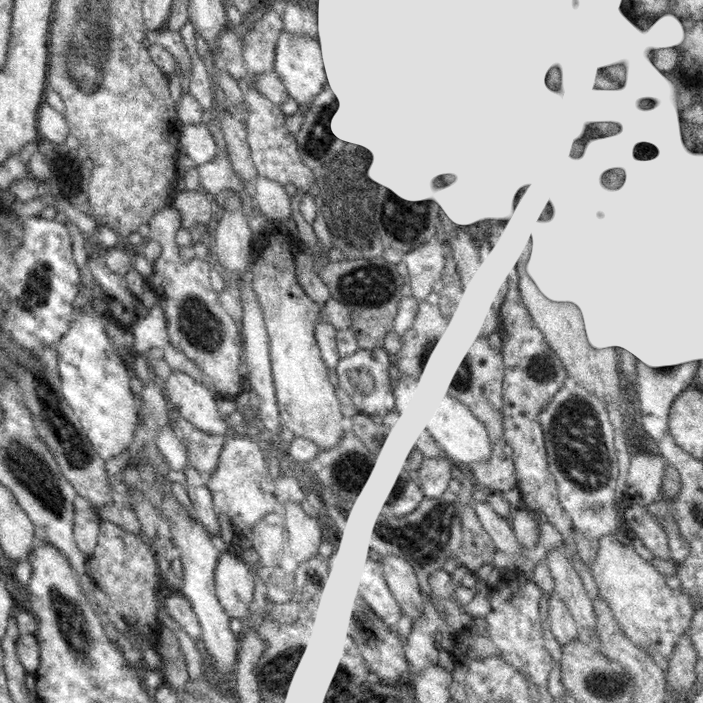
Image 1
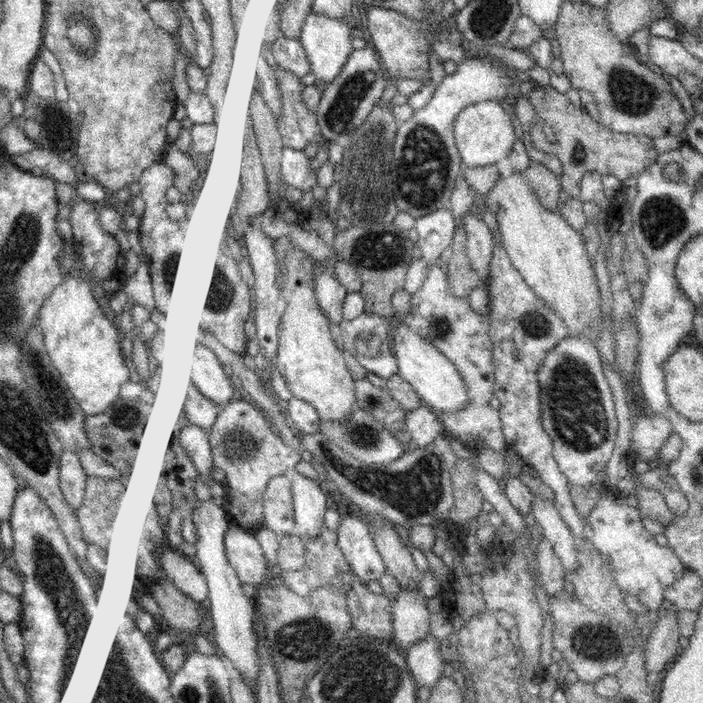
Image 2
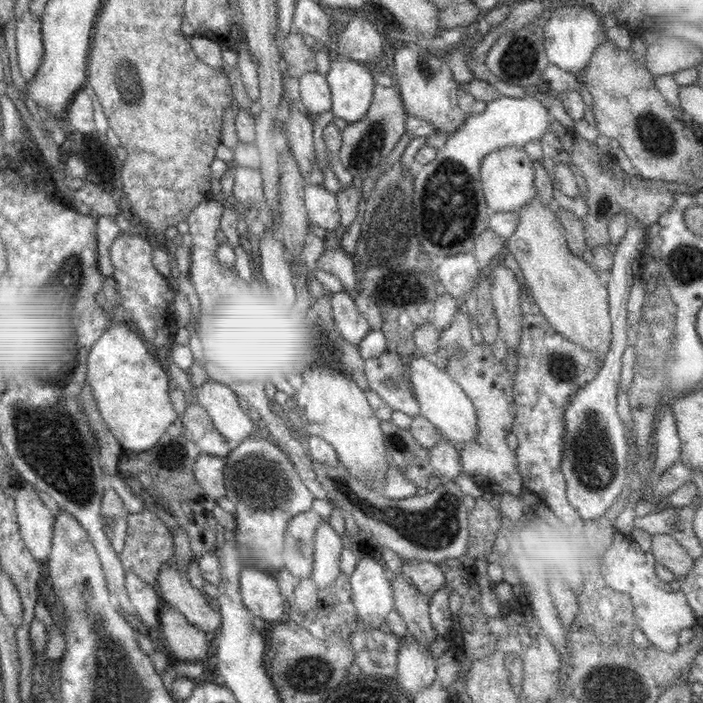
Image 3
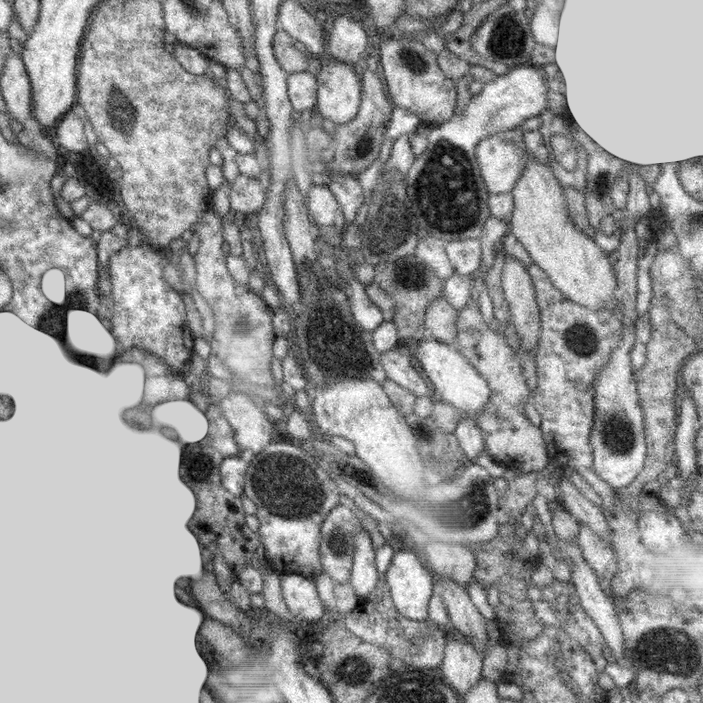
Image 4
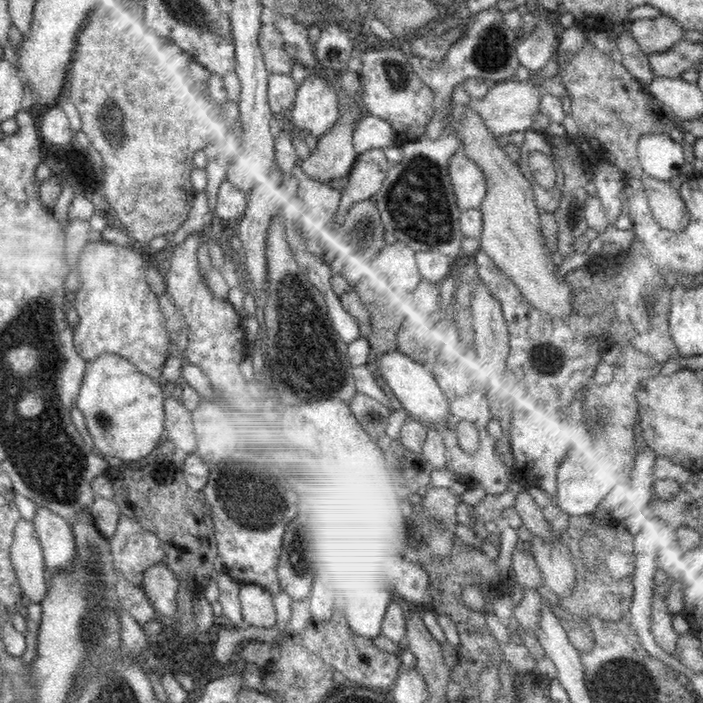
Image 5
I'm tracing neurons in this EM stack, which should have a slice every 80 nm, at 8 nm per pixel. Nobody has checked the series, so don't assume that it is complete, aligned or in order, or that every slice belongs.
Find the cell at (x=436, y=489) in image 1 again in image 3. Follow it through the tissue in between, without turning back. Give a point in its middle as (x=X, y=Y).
(x=444, y=458)

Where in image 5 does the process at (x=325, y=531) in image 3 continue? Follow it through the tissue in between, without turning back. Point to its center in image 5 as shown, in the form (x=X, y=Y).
(x=321, y=601)

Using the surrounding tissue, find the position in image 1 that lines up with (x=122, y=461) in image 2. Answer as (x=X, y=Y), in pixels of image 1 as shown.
(x=137, y=505)

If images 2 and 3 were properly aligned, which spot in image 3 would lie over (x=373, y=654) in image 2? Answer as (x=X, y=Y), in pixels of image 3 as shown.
(x=378, y=691)

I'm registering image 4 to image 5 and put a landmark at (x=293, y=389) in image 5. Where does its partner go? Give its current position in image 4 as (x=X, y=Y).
(x=322, y=379)

